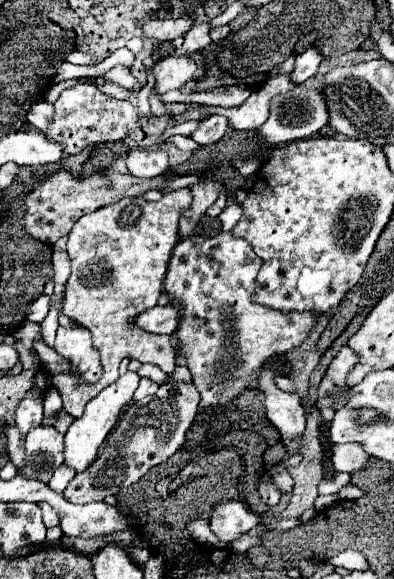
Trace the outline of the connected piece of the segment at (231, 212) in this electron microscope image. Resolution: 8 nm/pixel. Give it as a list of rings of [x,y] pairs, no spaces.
[[[232,203],[232,205],[228,205],[220,215],[218,215],[218,219],[220,219],[220,223],[222,223],[222,231],[232,231],[232,227],[238,223],[238,219],[240,219],[240,205],[238,203]]]

